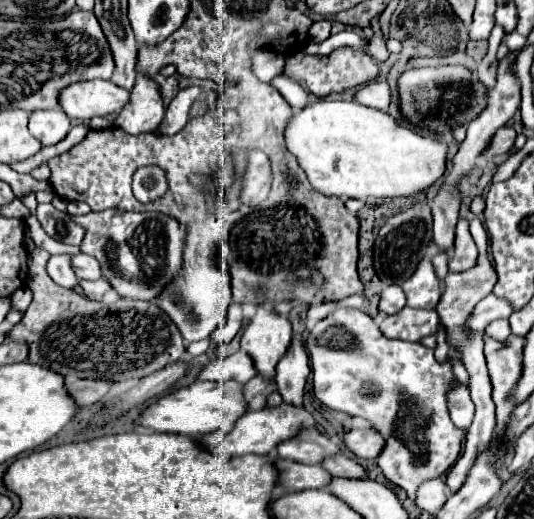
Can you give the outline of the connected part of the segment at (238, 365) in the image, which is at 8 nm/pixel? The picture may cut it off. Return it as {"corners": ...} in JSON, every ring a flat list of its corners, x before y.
{"corners":[[238,351,230,357,218,359,214,363,210,363,208,367,204,367,204,371,200,373,200,381,228,381,228,379,236,379,240,383,248,383,254,375,258,375,254,361,250,359,248,353]]}

